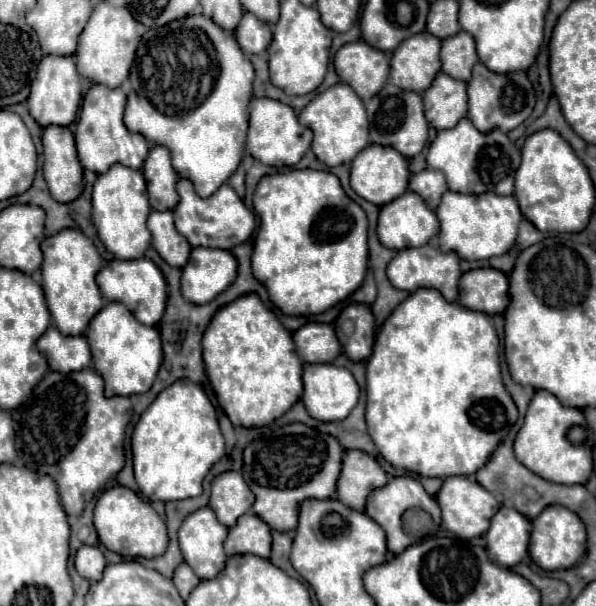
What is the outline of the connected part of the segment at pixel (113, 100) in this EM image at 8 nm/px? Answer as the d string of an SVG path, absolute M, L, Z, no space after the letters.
M93 84L89 92L83 98L79 122L75 128L75 144L79 152L81 164L97 174L107 172L113 164L123 164L139 170L147 158L149 144L147 140L131 132L123 122L123 110L125 110L125 92L123 88L107 88L103 84Z

